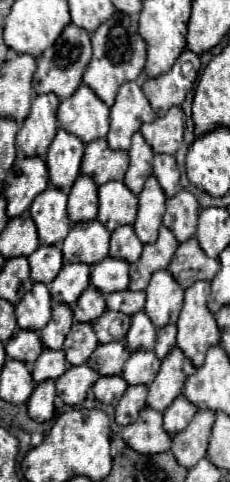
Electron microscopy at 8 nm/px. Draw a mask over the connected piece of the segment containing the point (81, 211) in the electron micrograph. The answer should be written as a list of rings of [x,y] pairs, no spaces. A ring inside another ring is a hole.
[[[80,175],[68,195],[68,217],[72,223],[82,223],[96,219],[96,213],[98,213],[98,185],[90,177]]]

